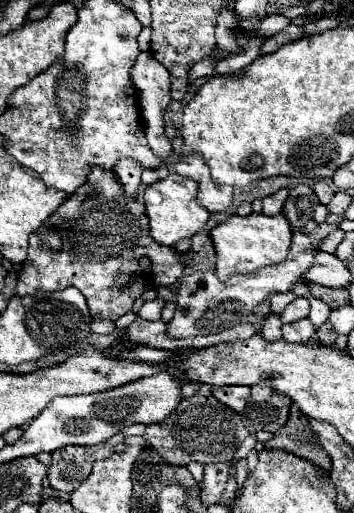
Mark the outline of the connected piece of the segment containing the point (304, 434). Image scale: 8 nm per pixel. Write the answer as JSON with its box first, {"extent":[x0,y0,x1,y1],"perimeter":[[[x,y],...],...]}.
{"extent":[263,403,333,473],"perimeter":[[[295,403],[291,405],[287,423],[275,433],[275,437],[265,441],[263,445],[265,445],[265,449],[283,449],[301,459],[307,459],[327,473],[331,473],[331,469],[333,469],[331,457],[325,453],[321,443],[317,441],[317,435],[313,433],[313,429],[309,425],[309,417],[303,415]]]}

